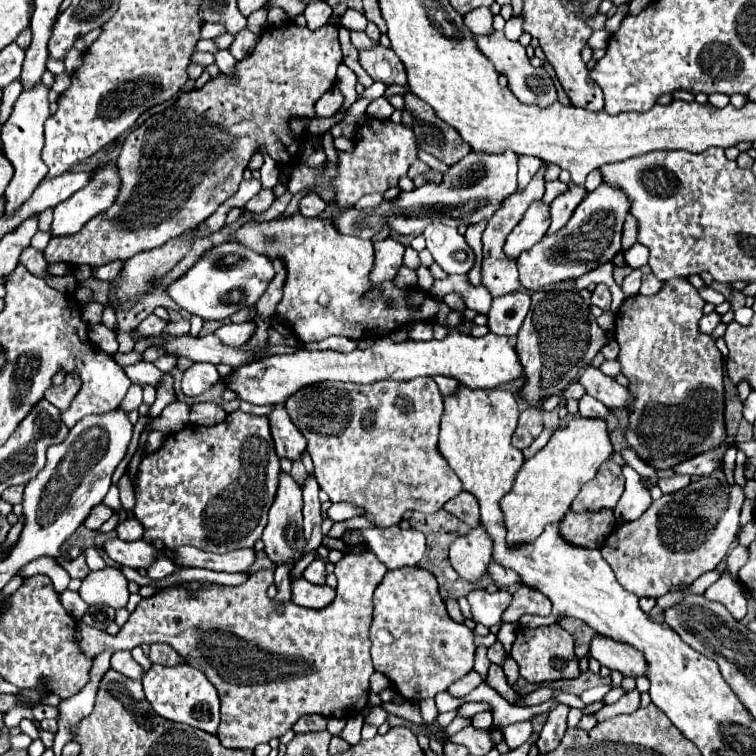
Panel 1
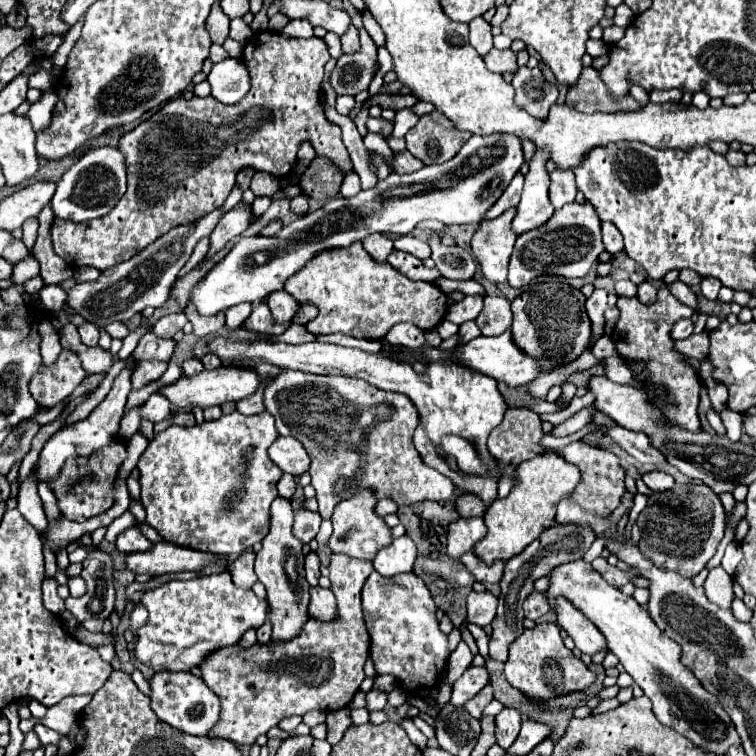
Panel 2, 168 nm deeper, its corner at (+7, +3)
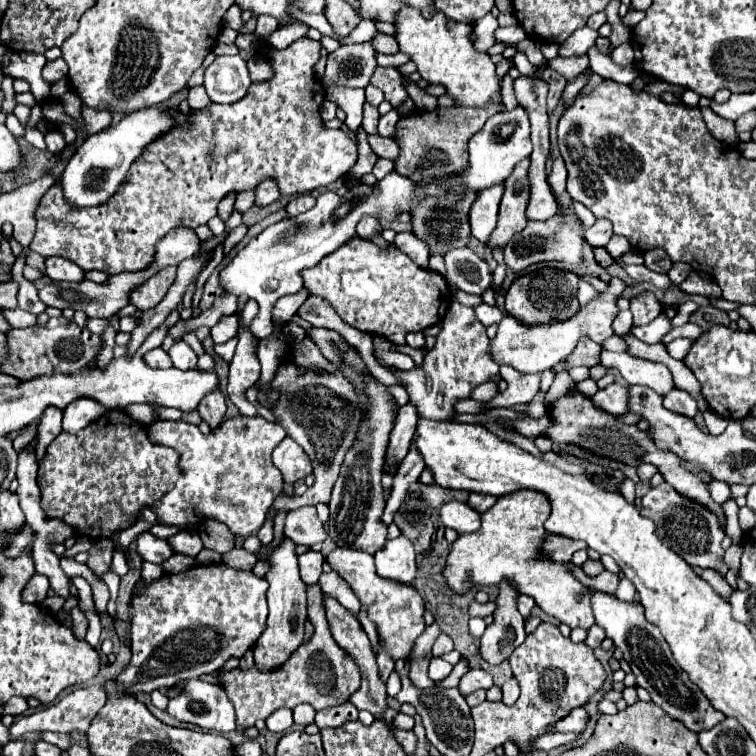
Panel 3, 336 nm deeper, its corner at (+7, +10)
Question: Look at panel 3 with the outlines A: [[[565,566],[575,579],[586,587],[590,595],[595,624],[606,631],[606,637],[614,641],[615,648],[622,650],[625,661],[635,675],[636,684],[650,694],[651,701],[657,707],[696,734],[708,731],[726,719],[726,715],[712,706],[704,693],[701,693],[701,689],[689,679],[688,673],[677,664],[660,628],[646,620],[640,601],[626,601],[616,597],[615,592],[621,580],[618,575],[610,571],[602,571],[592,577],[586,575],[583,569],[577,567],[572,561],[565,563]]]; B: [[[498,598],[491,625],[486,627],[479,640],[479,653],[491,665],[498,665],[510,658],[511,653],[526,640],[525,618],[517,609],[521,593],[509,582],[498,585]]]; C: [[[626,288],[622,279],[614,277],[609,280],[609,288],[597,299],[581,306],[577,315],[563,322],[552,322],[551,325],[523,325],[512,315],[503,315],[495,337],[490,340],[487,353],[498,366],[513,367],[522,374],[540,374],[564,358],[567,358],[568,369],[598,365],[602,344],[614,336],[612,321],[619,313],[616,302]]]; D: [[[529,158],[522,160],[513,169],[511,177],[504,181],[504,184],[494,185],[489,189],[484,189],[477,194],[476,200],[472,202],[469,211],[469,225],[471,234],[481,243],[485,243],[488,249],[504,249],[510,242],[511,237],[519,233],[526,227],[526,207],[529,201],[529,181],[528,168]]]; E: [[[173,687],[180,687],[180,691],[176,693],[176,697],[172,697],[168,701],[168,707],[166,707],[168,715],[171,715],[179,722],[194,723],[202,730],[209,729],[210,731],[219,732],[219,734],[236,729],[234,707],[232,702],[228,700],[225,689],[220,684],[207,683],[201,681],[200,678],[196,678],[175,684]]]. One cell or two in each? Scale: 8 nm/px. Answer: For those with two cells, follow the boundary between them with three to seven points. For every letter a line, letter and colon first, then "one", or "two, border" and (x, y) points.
A: two, border (586, 587), (593, 586), (599, 590), (614, 594)
B: one
C: two, border (600, 346), (588, 335), (584, 335), (566, 357)
D: two, border (503, 184), (504, 190), (498, 206), (496, 223), (485, 244)
E: one

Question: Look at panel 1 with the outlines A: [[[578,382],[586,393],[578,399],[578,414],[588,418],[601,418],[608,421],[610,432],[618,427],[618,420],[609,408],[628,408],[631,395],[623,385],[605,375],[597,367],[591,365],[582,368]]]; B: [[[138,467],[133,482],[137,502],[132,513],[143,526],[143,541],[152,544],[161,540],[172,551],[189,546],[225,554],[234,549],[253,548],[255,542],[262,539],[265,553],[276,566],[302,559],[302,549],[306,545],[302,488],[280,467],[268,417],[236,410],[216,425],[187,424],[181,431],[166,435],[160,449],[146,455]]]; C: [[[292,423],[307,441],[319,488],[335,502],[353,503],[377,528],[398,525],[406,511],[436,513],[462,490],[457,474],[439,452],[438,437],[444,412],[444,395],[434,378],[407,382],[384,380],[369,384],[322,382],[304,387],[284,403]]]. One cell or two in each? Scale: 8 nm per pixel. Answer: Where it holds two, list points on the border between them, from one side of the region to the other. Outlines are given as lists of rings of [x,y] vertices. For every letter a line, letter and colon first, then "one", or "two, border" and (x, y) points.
A: two, border (586, 393), (594, 398), (598, 398), (608, 408)
B: two, border (281, 469), (277, 475), (274, 498), (268, 508), (267, 521), (261, 533), (262, 538)
C: one

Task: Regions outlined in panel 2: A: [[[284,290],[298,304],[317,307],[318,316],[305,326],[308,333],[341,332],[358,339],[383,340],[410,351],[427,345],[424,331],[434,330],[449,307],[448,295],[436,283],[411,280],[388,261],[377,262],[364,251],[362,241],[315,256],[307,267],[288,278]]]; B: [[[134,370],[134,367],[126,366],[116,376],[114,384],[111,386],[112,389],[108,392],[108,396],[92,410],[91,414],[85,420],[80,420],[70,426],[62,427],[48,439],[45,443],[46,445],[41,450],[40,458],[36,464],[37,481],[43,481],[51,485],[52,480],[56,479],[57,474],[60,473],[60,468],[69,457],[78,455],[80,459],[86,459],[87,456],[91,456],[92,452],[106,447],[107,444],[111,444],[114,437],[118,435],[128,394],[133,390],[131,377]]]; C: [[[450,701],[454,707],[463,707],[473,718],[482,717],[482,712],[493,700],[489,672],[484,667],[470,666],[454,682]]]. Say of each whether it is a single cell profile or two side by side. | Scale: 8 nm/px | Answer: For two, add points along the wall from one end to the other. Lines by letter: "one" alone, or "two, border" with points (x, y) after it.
A: two, border (423, 331), (411, 321), (400, 321), (387, 332), (383, 339)
B: one
C: two, border (489, 684), (480, 689), (463, 707)

